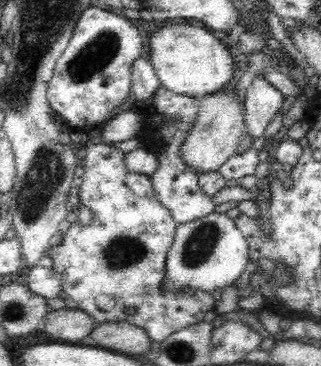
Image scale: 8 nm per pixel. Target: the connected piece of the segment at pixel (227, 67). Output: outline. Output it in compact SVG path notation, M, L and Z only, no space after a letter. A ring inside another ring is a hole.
M172 23L157 27L149 34L149 60L154 66L160 85L171 92L201 100L206 94L223 89L236 81L236 66L225 43L221 43L209 29L188 23Z

